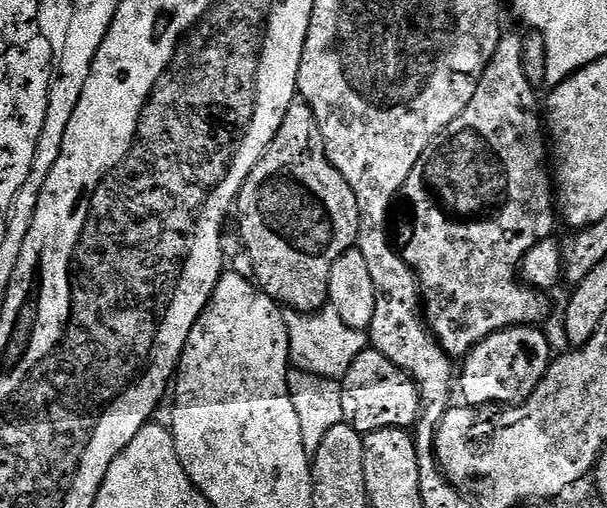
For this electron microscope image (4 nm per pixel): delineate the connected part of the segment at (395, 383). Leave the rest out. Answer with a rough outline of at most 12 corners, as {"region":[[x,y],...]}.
{"region":[[370,347],[340,378],[344,424],[409,429],[421,392]]}

